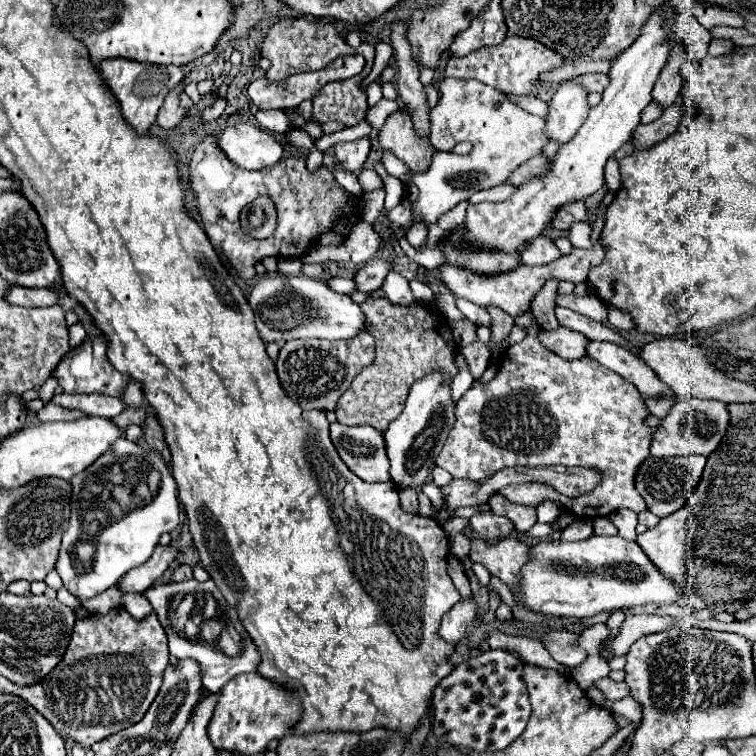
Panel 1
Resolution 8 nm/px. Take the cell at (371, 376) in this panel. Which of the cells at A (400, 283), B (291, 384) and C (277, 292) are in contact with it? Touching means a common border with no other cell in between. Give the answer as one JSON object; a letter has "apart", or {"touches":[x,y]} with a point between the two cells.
{"A":{"touches":[402,304]},"B":{"touches":[361,370]},"C":{"touches":[365,316]}}

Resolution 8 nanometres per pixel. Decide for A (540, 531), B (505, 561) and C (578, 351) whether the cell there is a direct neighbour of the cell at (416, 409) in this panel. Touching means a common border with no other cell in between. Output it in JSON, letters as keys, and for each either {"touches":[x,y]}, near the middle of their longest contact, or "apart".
{"A":"apart","B":"apart","C":"apart"}

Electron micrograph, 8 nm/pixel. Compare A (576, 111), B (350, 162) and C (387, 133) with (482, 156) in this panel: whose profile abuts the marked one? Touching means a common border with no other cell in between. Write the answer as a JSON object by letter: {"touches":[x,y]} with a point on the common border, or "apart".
{"A":{"touches":[544,131]},"B":"apart","C":{"touches":[428,165]}}

